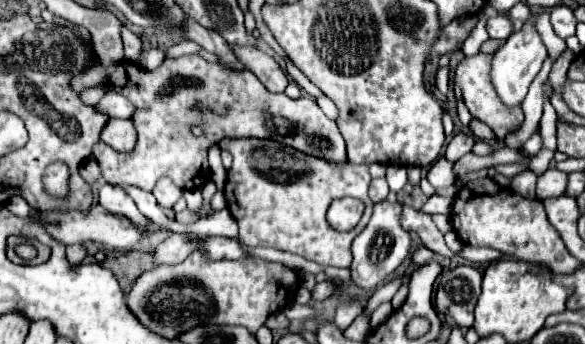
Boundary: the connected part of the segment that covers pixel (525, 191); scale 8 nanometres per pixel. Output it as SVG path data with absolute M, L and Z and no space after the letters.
M522 172L522 174L518 174L516 178L512 178L510 188L512 188L512 190L516 190L518 194L522 194L522 196L536 198L536 194L534 194L536 178L538 178L538 176L536 176L534 172Z

